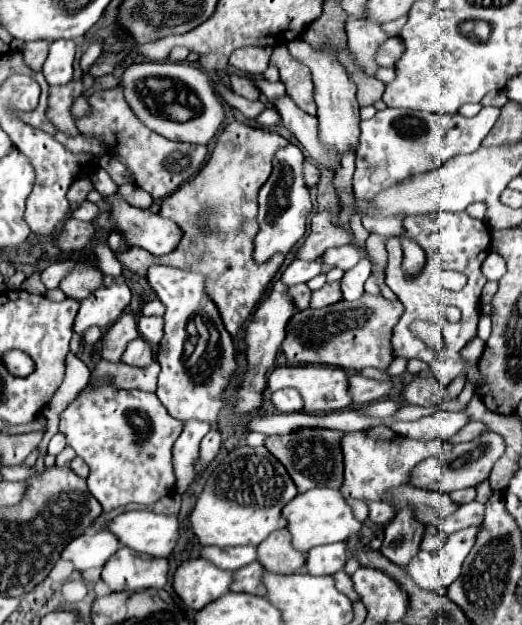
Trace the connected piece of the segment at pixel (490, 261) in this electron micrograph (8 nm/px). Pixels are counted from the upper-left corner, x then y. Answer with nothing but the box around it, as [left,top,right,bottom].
[482,253,506,281]

